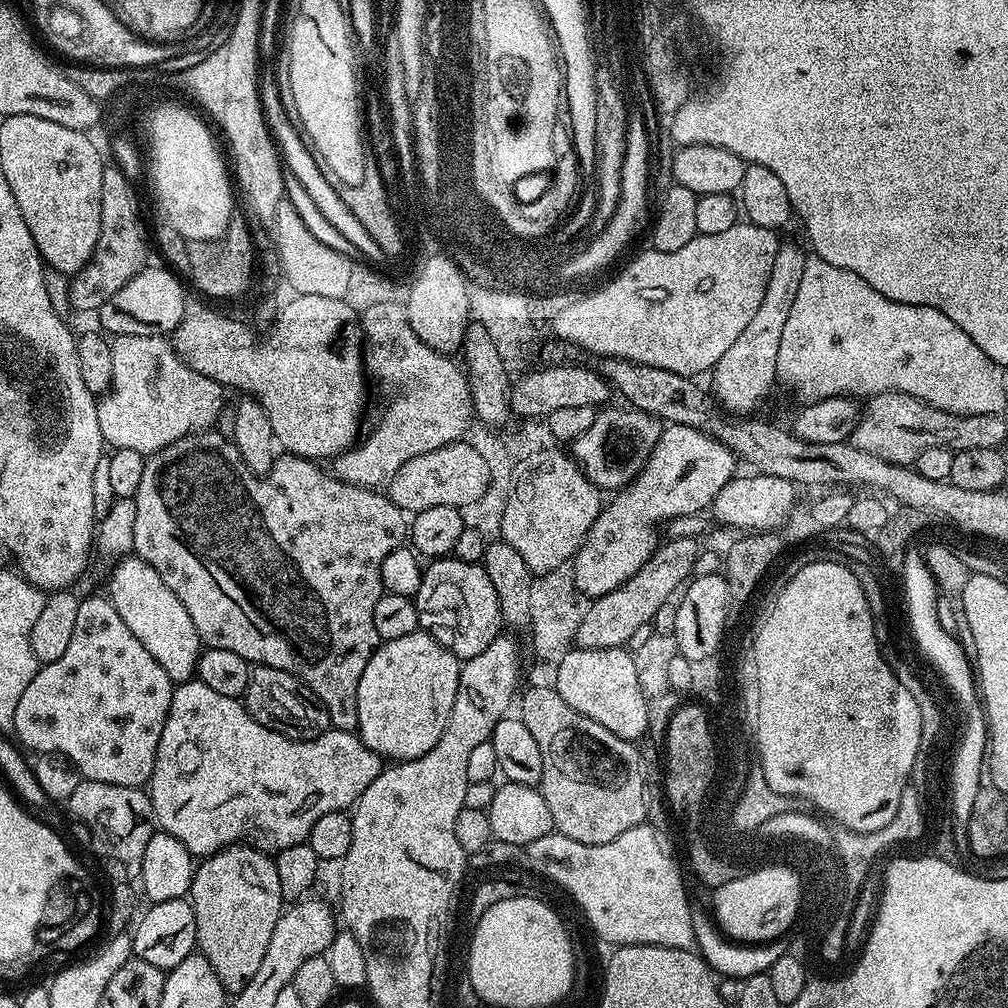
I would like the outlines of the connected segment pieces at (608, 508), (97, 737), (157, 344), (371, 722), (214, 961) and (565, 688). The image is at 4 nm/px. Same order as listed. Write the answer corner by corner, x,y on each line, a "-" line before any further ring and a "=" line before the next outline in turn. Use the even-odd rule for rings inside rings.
664,424
660,429
660,437
654,446
654,450
650,454
650,458
644,463
644,469
640,471
638,475
625,486
625,488
619,489
619,491
613,495
616,497
614,497
609,504
607,501
607,503
601,507
598,518
592,523
592,528
588,531
587,536
584,537
580,548
577,549
575,557
570,564
570,571
572,573
573,582
576,584
576,591
578,591
583,597
595,598
602,594
606,594
610,590
614,590
619,584
629,580
629,578
631,578
631,576
652,557
652,553
656,551
658,547
658,539
656,540
656,527
658,527
660,523
661,527
665,522
678,518
679,515
700,514
705,510
711,509
712,500
718,494
718,490
722,490
722,486
726,486
726,482
730,482
732,477
737,475
738,468
736,468
736,464
738,465
737,456
733,454
733,452
722,443
722,441
715,440
712,436
707,436
704,432
700,432
696,428
691,428
690,426
682,426
681,424
=
85,595
78,606
70,646
66,646
62,658
54,658
54,662
37,667
34,678
30,678
30,686
26,686
22,698
18,698
12,732
25,749
33,748
33,753
62,754
79,770
83,779
144,788
152,778
158,738
162,738
173,687
174,682
166,670
162,670
162,666
158,666
146,651
146,646
130,634
126,622
122,622
107,595
=
117,336
111,341
114,354
112,386
99,397
98,426
102,430
105,445
113,449
138,450
145,458
152,453
178,442
197,430
208,430
224,408
225,389
206,374
198,374
178,358
171,343
164,336
=
423,630
406,634
406,638
386,640
366,662
362,682
358,682
358,735
369,750
388,762
413,760
426,754
442,738
450,710
454,710
454,694
462,664
447,648
=
243,842
203,857
192,874
190,903
196,919
196,948
218,974
225,993
240,992
258,974
274,926
278,926
280,913
286,907
278,887
275,859
=
572,646
568,653
562,658
562,662
557,666
558,678
556,684
556,692
570,706
574,706
574,710
578,710
578,714
586,714
586,718
594,718
594,722
598,722
598,726
606,726
606,730
610,730
610,734
618,734
618,738
623,740
639,741
639,736
643,737
648,731
646,726
646,710
648,709
648,697
644,695
643,688
640,685
640,668
635,662
634,655
627,647
623,648
581,648

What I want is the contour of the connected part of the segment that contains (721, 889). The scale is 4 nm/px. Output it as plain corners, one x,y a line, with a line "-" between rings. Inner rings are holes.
771,864
767,868
754,870
744,877
726,882
725,885
714,888
711,893
712,904
710,911
714,923
720,932
730,941
743,945
752,945
756,939
772,936
774,939
783,937
786,933
785,924
766,924
764,914
760,914
760,906
776,906
776,898
784,898
786,890
802,888
802,877
796,869
785,867
782,864

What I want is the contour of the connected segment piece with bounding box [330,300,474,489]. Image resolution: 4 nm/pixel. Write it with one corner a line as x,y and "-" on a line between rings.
396,300
377,302
363,309
360,331
365,373
388,399
388,405
372,433
335,457
330,468
347,484
375,489
380,483
391,481
410,458
463,441
473,423
474,413
464,368
451,355
430,350
430,346
414,334
414,326
410,326
408,310
403,303

